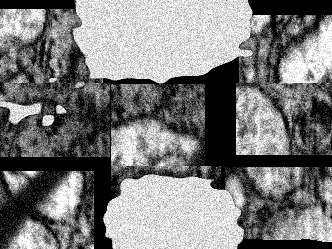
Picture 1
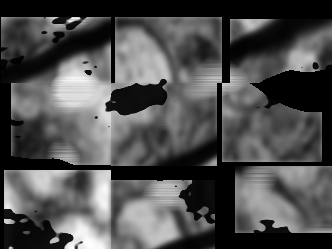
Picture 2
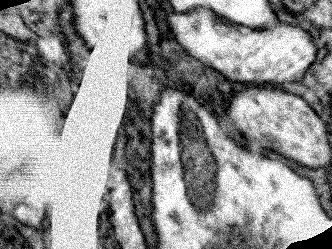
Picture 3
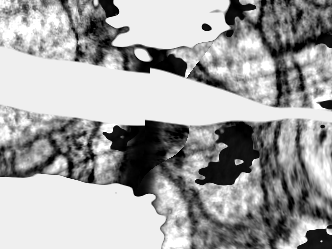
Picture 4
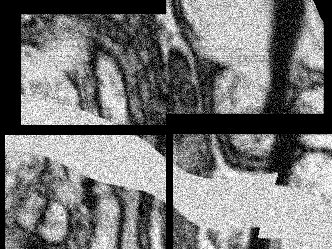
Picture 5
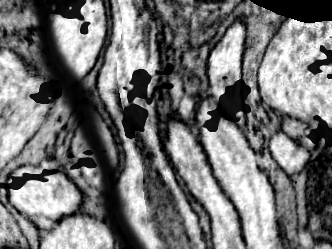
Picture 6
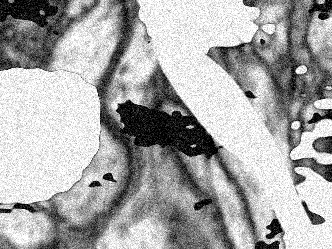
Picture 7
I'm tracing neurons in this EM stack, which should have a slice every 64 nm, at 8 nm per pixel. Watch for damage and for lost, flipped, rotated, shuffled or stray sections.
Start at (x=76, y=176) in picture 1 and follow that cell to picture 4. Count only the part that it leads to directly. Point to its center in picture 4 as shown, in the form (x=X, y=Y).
(x=229, y=48)

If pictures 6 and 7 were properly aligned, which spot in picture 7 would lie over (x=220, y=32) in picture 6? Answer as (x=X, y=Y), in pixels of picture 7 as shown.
(x=253, y=0)

